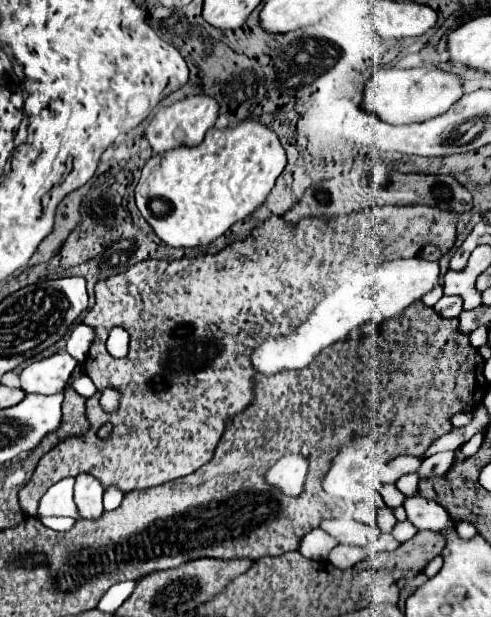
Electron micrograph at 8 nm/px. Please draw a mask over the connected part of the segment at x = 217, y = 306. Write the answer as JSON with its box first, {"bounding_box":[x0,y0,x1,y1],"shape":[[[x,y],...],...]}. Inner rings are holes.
{"bounding_box":[18,207,456,517],"shape":[[[368,207],[362,211],[351,213],[346,216],[338,216],[336,218],[324,217],[304,217],[298,223],[288,223],[282,217],[268,217],[264,223],[260,223],[244,241],[236,241],[228,247],[224,247],[222,251],[218,251],[216,255],[198,255],[192,259],[178,259],[178,261],[158,261],[158,259],[150,259],[150,261],[140,261],[134,267],[130,267],[124,273],[112,275],[108,279],[102,279],[94,285],[94,295],[96,295],[96,303],[94,307],[88,311],[88,315],[82,319],[84,325],[94,329],[94,341],[90,345],[88,351],[88,363],[84,363],[84,371],[86,375],[94,381],[96,385],[96,393],[86,401],[86,417],[90,421],[90,429],[82,435],[74,435],[74,437],[66,437],[64,441],[60,441],[56,447],[52,447],[36,465],[36,471],[32,475],[32,479],[20,489],[18,493],[18,503],[22,507],[22,511],[28,517],[36,517],[38,515],[38,501],[40,497],[48,491],[48,487],[52,487],[54,483],[58,483],[64,477],[76,477],[78,473],[90,473],[94,475],[104,487],[110,485],[118,485],[122,491],[132,491],[132,489],[148,489],[148,487],[156,487],[180,477],[186,477],[190,473],[194,473],[196,469],[200,469],[202,465],[206,465],[212,457],[214,457],[214,449],[224,433],[224,425],[226,421],[244,411],[248,407],[248,403],[252,401],[252,365],[248,365],[248,353],[252,353],[252,345],[256,345],[256,341],[262,341],[262,337],[278,337],[280,333],[290,333],[292,329],[296,329],[296,325],[300,325],[302,321],[308,319],[308,315],[312,313],[312,309],[318,305],[318,301],[322,301],[326,295],[330,295],[332,291],[340,289],[346,281],[350,281],[358,271],[362,271],[368,265],[380,265],[384,261],[398,259],[398,257],[416,257],[420,253],[420,249],[424,249],[426,245],[438,245],[444,253],[452,249],[454,245],[454,235],[456,235],[456,227],[452,225],[452,219],[456,217],[456,213],[440,213],[440,209],[428,209],[428,207]],[[114,327],[122,327],[130,333],[130,351],[124,359],[114,359],[110,357],[110,353],[106,351],[106,337]],[[106,387],[112,387],[120,393],[120,407],[114,413],[106,413],[100,407],[100,395]],[[102,423],[112,423],[112,433],[108,439],[100,439],[96,433],[100,429]]]}

